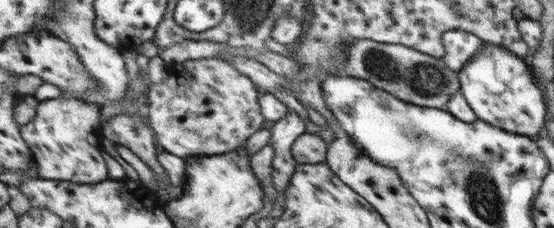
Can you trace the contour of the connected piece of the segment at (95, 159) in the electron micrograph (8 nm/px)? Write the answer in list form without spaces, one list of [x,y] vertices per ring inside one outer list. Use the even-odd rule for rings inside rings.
[[[67,96],[46,100],[40,103],[36,119],[22,127],[22,133],[32,148],[43,178],[81,184],[97,184],[109,179],[103,106]]]

